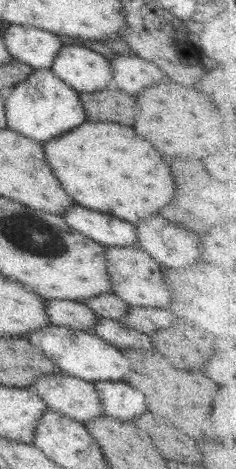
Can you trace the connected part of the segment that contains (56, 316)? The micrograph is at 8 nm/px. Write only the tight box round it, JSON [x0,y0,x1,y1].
[44,299,99,334]

